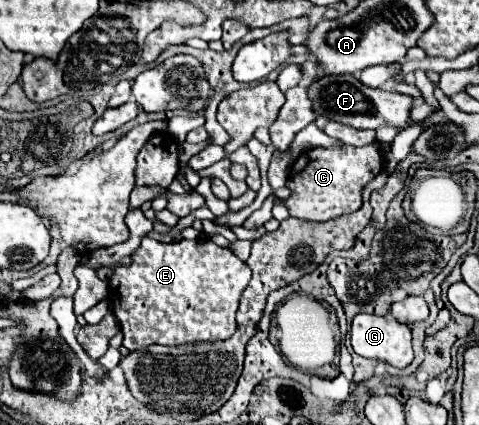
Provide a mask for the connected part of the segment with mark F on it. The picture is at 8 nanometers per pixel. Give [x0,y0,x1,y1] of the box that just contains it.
[308,74,412,128]

